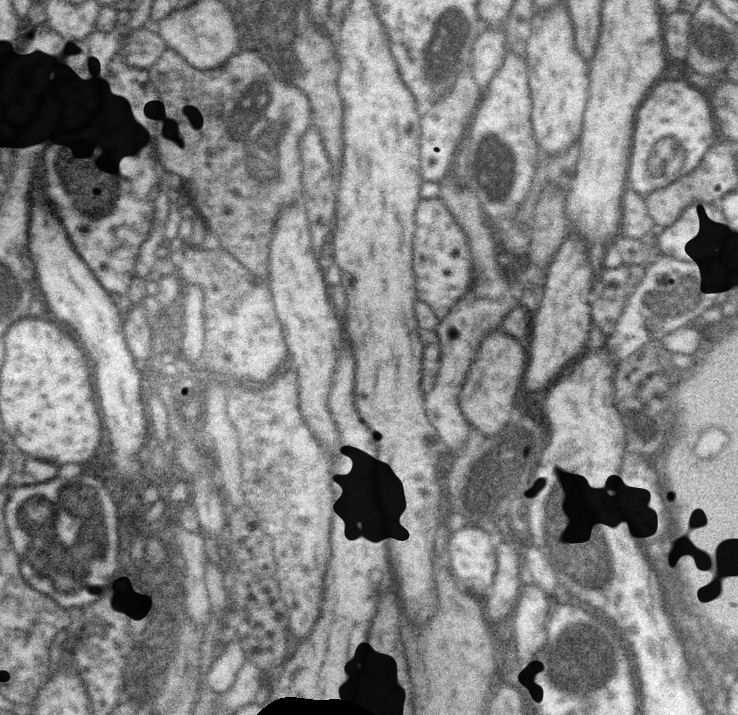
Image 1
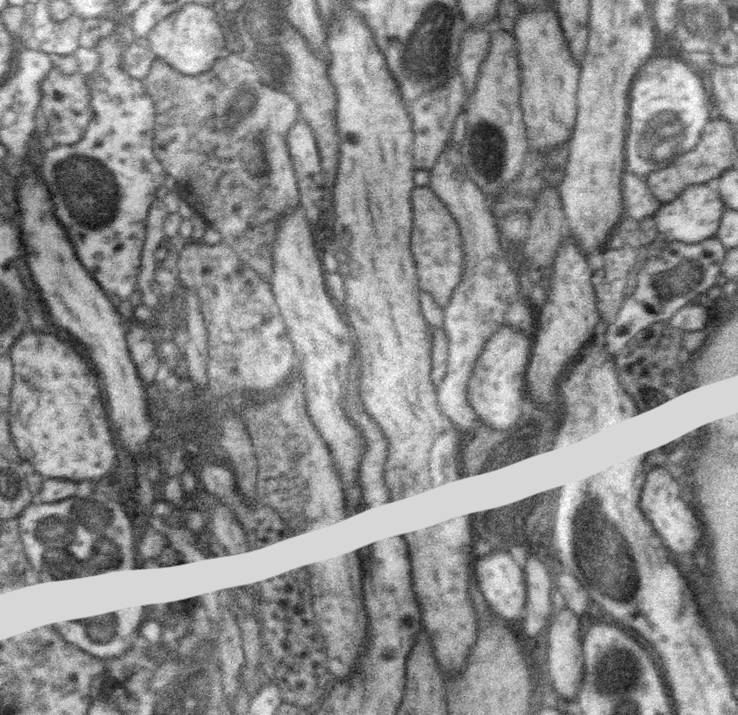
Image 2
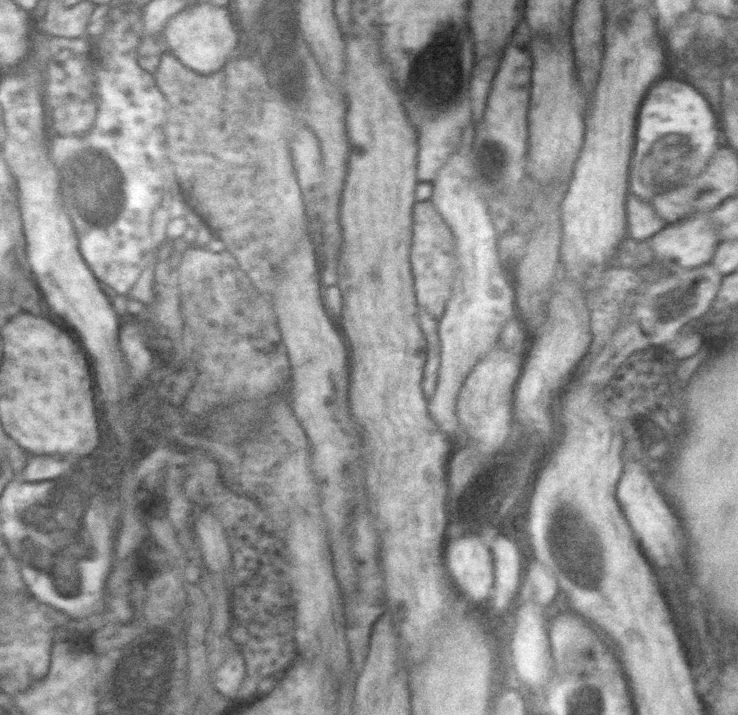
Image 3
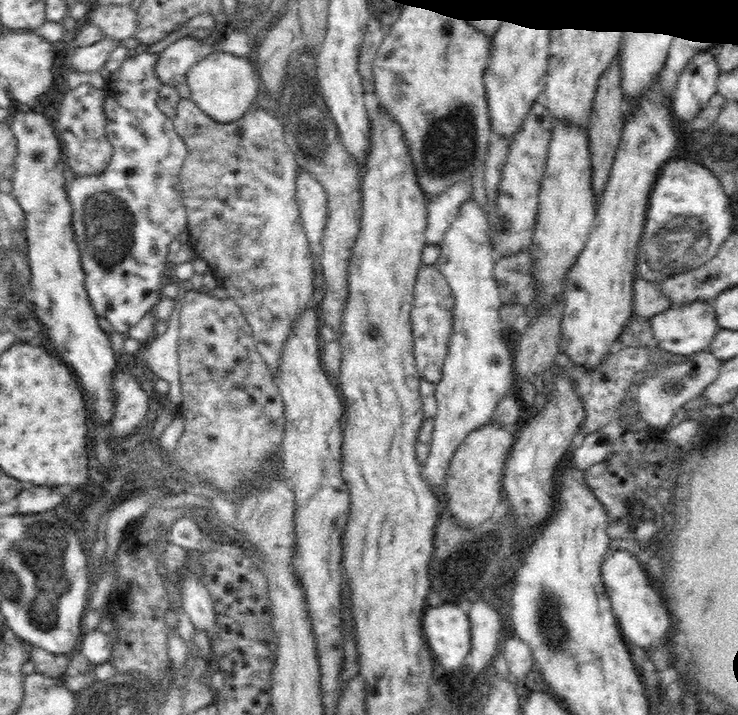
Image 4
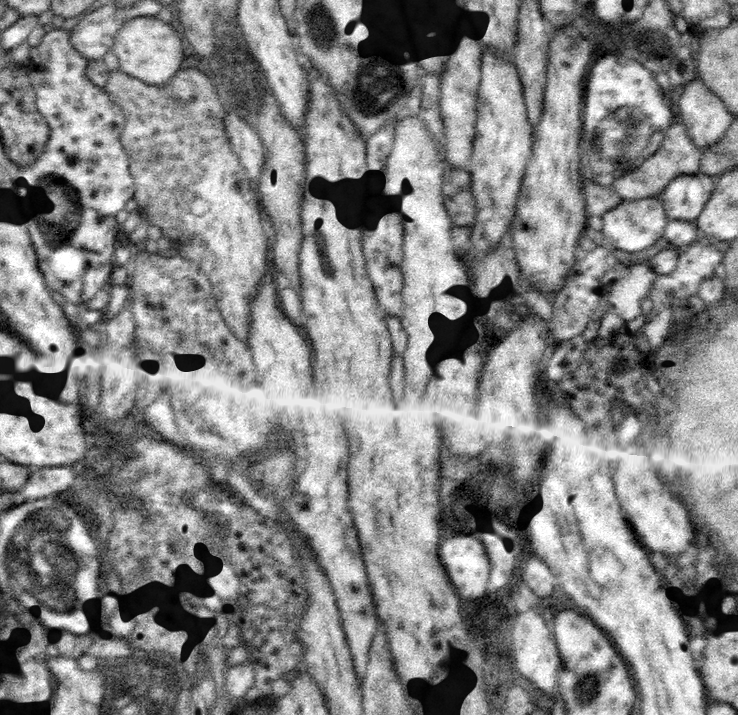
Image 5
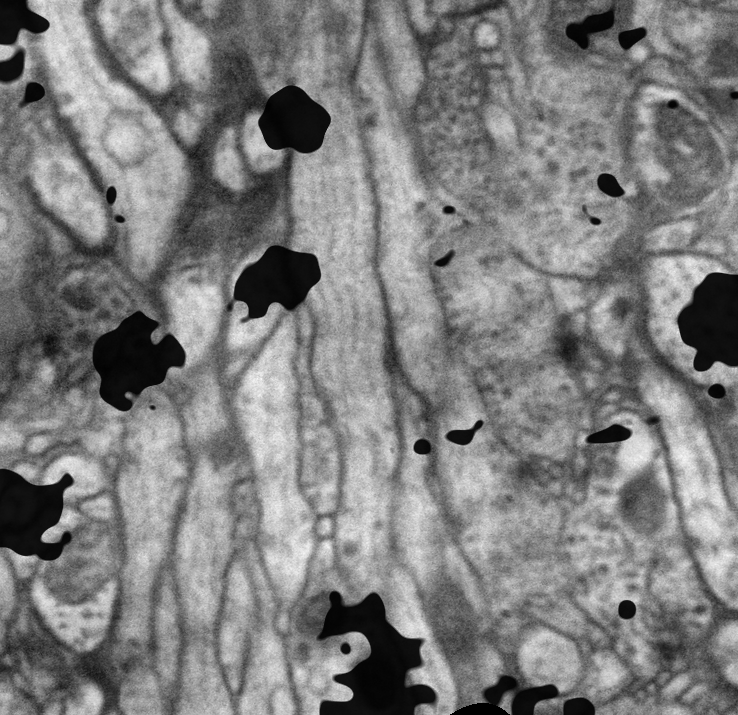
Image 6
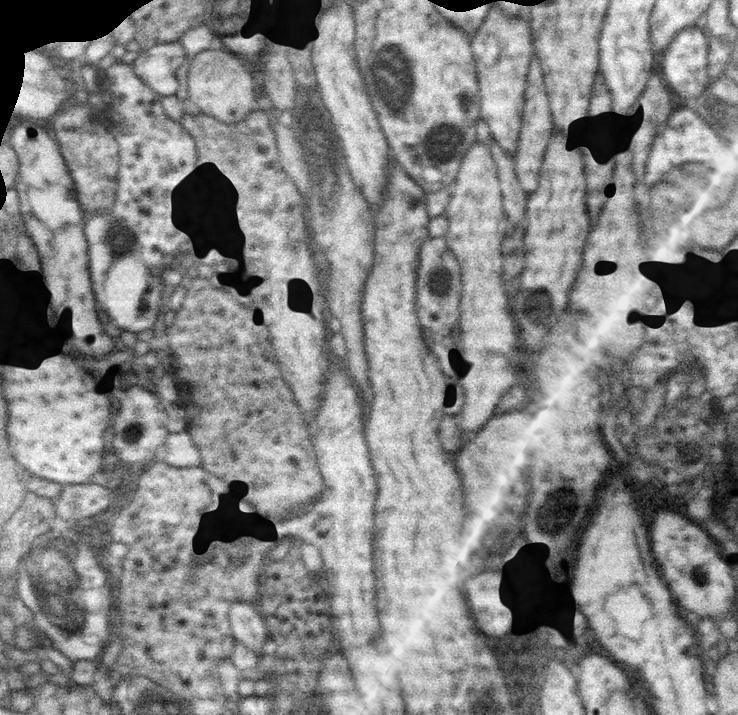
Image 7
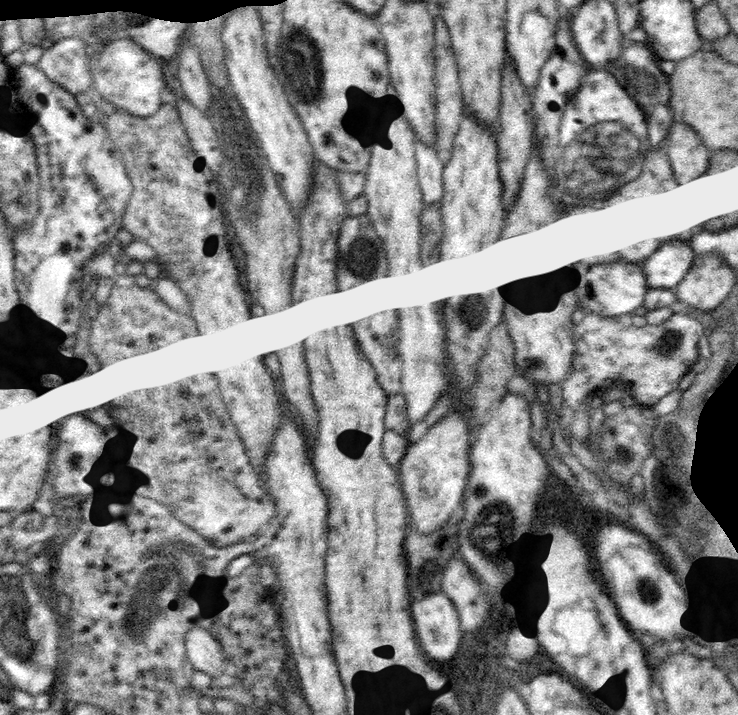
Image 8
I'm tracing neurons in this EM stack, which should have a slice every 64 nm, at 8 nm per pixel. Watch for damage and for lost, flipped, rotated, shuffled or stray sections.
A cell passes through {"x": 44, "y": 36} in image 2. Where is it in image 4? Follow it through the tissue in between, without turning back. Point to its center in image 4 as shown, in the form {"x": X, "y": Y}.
{"x": 90, "y": 59}

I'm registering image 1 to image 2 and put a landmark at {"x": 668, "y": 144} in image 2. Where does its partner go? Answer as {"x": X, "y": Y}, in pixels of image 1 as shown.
{"x": 672, "y": 167}

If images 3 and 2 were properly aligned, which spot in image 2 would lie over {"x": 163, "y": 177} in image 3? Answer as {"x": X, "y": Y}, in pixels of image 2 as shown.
{"x": 158, "y": 178}

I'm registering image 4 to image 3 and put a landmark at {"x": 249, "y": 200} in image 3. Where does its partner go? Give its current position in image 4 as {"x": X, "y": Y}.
{"x": 256, "y": 249}

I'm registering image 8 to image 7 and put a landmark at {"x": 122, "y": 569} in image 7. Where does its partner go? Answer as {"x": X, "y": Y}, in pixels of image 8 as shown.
{"x": 74, "y": 595}

